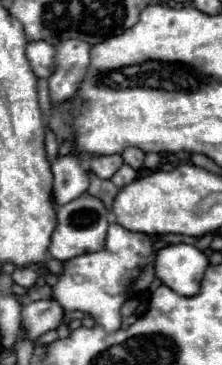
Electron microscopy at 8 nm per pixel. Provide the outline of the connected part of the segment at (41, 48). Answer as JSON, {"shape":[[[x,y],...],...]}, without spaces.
{"shape":[[[28,42],[26,58],[38,78],[48,78],[52,74],[52,44],[48,42]]]}

